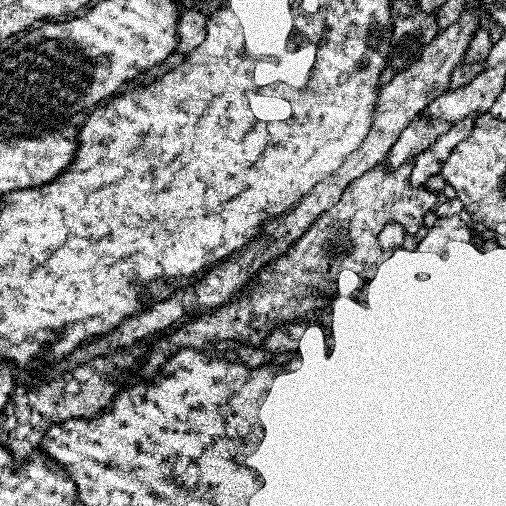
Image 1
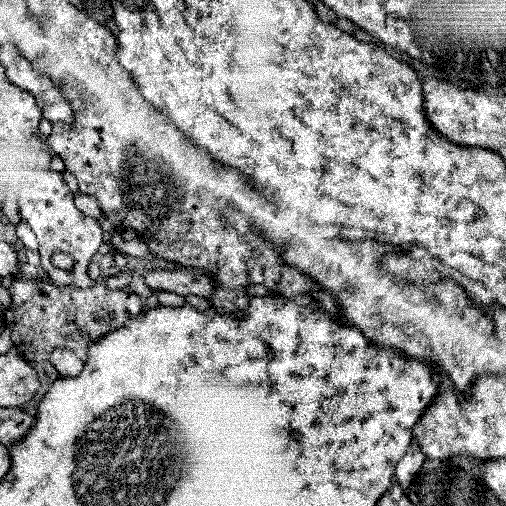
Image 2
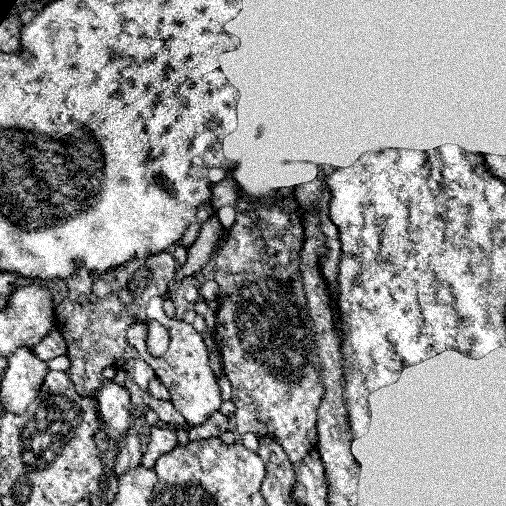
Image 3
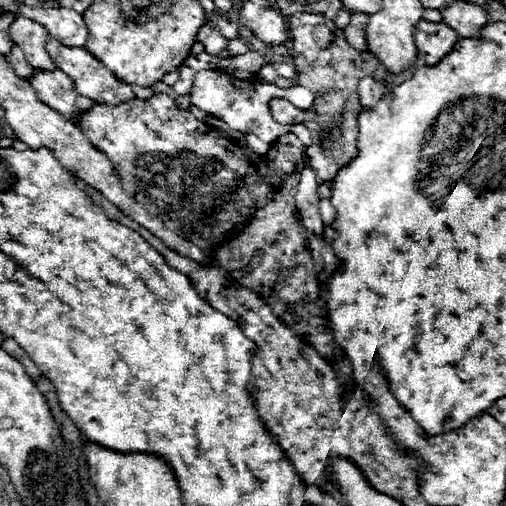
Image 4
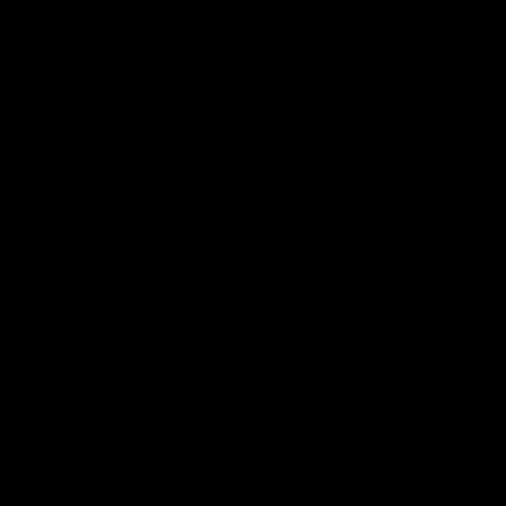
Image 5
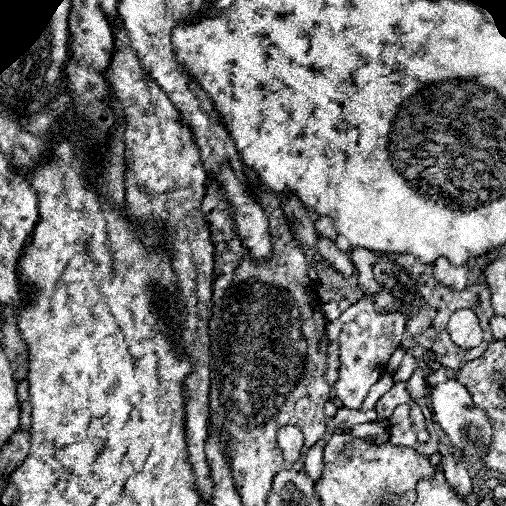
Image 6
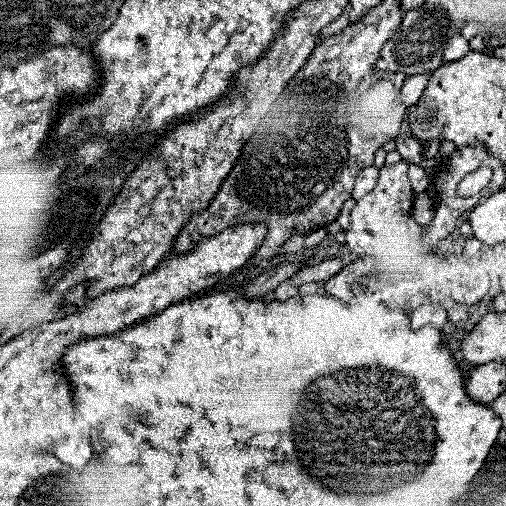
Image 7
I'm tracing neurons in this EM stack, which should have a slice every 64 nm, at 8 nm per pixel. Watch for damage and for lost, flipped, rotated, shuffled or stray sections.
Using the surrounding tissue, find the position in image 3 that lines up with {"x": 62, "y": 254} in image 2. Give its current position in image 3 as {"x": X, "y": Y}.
{"x": 161, "y": 346}

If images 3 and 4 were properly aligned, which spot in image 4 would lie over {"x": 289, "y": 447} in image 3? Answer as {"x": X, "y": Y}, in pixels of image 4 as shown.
{"x": 112, "y": 116}

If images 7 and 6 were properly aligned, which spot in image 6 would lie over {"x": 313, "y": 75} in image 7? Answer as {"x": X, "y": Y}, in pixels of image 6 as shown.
{"x": 226, "y": 425}

